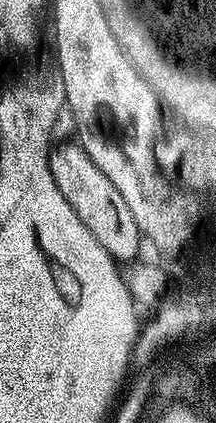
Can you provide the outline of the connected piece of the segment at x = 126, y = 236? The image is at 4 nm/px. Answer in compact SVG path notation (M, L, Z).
M81 143L62 144L57 148L58 145L49 153L48 163L50 174L56 182L60 194L64 194L64 198L70 203L72 210L76 210L80 222L84 222L84 226L88 226L88 230L92 230L96 242L100 242L100 246L104 246L104 250L108 250L108 254L113 256L115 261L137 261L134 259L138 256L138 247L144 244L144 237L136 226L136 218L132 218L132 210L128 210L128 202L124 202L123 189L116 187L110 181L108 174L102 172L102 169L98 167L98 163L86 153L86 149Z

